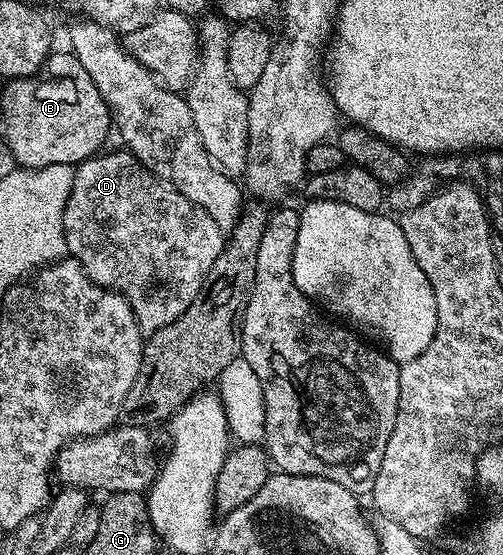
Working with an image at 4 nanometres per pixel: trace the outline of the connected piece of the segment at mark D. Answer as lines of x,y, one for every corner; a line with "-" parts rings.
130,152
100,153
88,158
75,170
71,195
63,213
63,233
67,235
66,253
76,258
91,279
107,290
116,290
133,308
144,335
150,336
193,304
200,288
225,245
225,234
213,224
213,216
193,200
181,196
177,188
149,173

